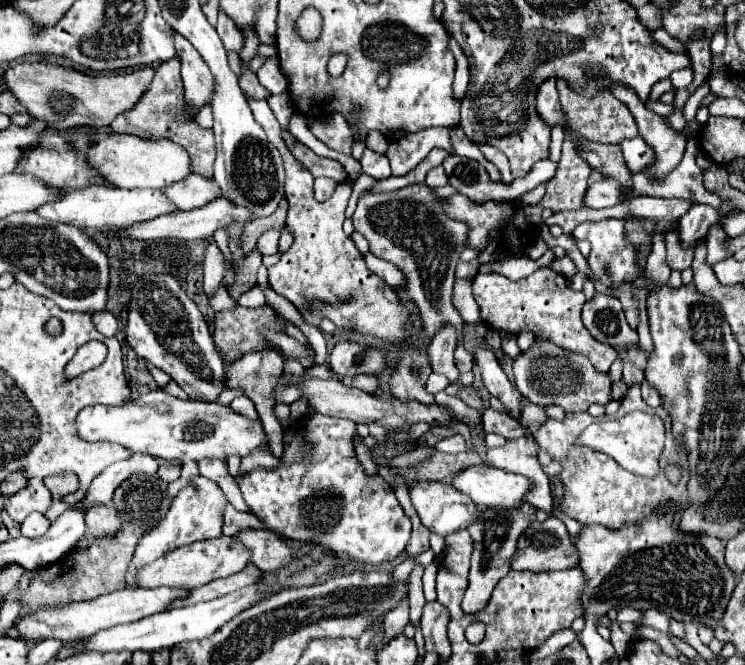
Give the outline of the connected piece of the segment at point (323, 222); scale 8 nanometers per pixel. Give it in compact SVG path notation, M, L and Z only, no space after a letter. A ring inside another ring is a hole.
M247 97L247 103L255 115L255 119L265 129L269 141L279 149L283 163L285 163L285 197L289 201L289 221L285 221L285 227L293 233L293 245L287 253L281 255L279 263L268 268L268 281L271 289L291 301L295 309L301 313L305 323L319 327L319 323L325 319L331 319L339 329L345 331L357 331L361 335L381 337L395 345L397 351L401 351L401 363L397 363L391 369L389 375L389 391L395 397L413 397L425 405L435 403L433 395L425 391L425 381L431 375L431 363L425 349L419 349L417 345L407 345L407 341L413 337L413 321L409 311L401 305L397 293L393 287L389 287L379 275L371 273L367 269L365 257L355 247L353 239L343 233L345 210L352 193L352 183L345 181L337 185L333 195L325 202L317 202L313 199L313 177L311 173L291 155L287 149L281 127L277 119L273 117L273 111L269 109L265 99L251 99ZM411 367L419 367L421 375L413 377Z

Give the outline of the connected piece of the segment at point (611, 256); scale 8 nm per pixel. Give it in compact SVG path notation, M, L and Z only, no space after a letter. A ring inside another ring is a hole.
M623 219L583 223L573 231L573 237L587 239L591 243L591 255L587 261L601 283L611 285L611 283L621 283L621 281L633 281L633 277L637 275L637 251L629 247L629 243L625 241L625 221Z

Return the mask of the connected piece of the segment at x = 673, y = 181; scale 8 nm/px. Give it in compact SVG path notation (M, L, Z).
M689 139L687 153L679 167L665 177L663 181L653 181L643 173L633 173L633 193L631 195L653 195L653 197L679 197L695 203L711 205L713 209L721 209L721 197L717 193L709 193L703 187L703 173L695 163L695 155L699 153L697 139Z

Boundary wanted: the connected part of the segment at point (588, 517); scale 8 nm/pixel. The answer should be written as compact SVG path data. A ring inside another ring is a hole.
M631 385L631 389L627 391L623 405L619 409L619 415L625 415L629 411L647 411L647 413L657 413L661 415L661 419L665 421L667 427L667 439L665 439L665 449L660 455L660 469L655 477L639 477L633 475L629 471L625 471L621 465L617 465L617 461L613 461L609 455L599 453L591 447L583 447L577 443L577 439L581 437L581 431L593 423L593 417L589 413L567 413L567 417L563 421L557 419L547 419L547 423L533 435L539 443L539 461L543 471L549 477L561 477L563 485L565 485L565 495L561 499L561 509L563 513L567 513L569 517L577 519L583 525L603 525L607 529L621 529L623 525L629 523L637 523L643 517L647 517L651 511L657 511L665 505L673 505L677 509L685 509L687 505L687 481L689 481L689 473L683 473L683 479L679 485L671 485L665 479L665 467L669 464L685 463L687 457L685 453L681 453L679 449L679 441L673 437L671 433L671 415L659 407L659 409L651 409L643 399L641 399L641 389L639 385Z

